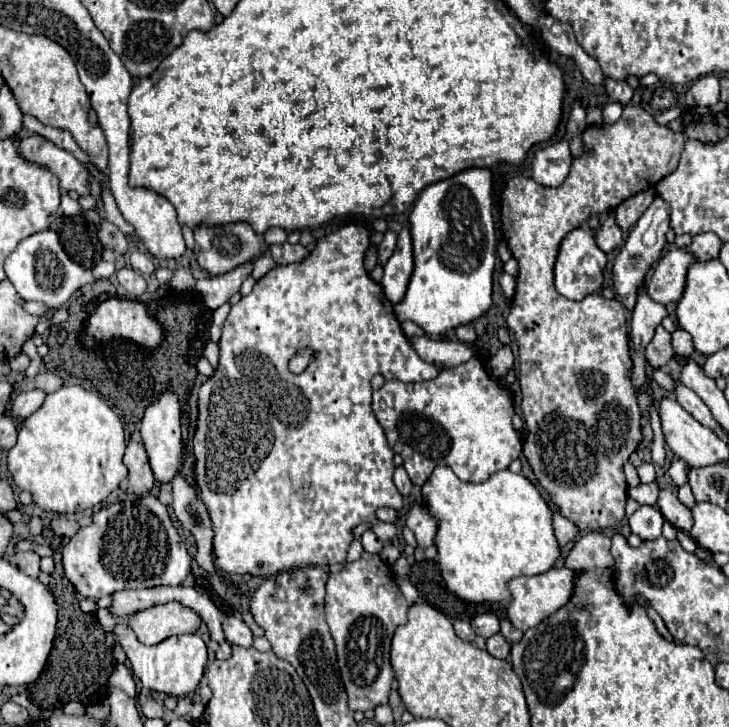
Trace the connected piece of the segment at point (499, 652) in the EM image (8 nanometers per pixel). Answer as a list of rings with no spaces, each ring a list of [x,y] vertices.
[[[500,633],[486,639],[486,651],[496,659],[508,659],[510,657],[510,645],[506,643],[506,639]]]

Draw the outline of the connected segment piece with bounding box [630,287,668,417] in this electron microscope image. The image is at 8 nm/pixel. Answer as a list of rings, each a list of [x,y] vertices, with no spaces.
[[[642,287],[638,291],[638,303],[632,311],[632,329],[630,339],[634,341],[634,353],[632,353],[632,385],[636,389],[636,399],[640,405],[640,411],[644,417],[648,417],[648,409],[652,405],[650,395],[646,393],[646,345],[654,337],[656,325],[668,315],[666,307],[660,303],[654,303],[646,289]]]

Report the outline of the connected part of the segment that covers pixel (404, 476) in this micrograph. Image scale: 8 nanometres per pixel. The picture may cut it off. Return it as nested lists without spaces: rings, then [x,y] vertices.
[[[396,467],[396,471],[394,471],[394,483],[396,483],[398,491],[400,491],[404,497],[410,495],[410,491],[412,491],[412,483],[410,483],[408,473],[406,473],[404,467]]]

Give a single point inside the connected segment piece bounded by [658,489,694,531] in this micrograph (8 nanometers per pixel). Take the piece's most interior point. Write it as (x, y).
(679, 515)

